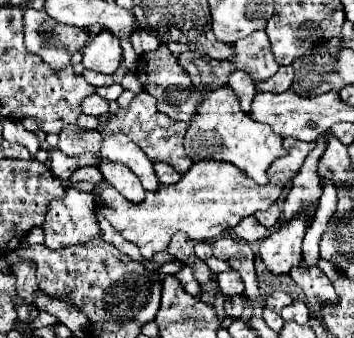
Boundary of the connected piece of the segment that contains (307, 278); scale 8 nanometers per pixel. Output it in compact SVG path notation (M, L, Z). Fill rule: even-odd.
M301 259L301 265L297 265L297 269L291 269L289 275L293 277L295 283L303 287L309 299L307 305L311 309L311 315L321 317L321 305L337 301L337 293L331 281L325 277L325 273L315 265L307 265L305 259Z

